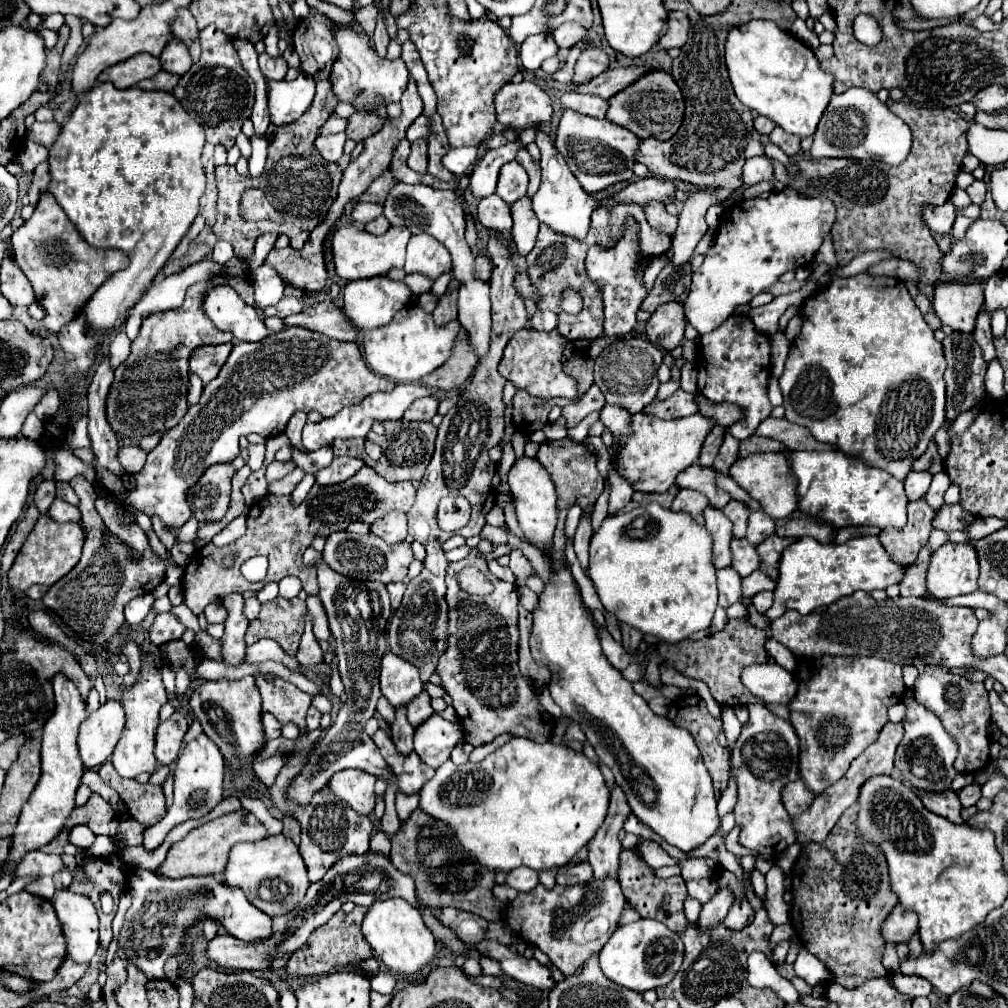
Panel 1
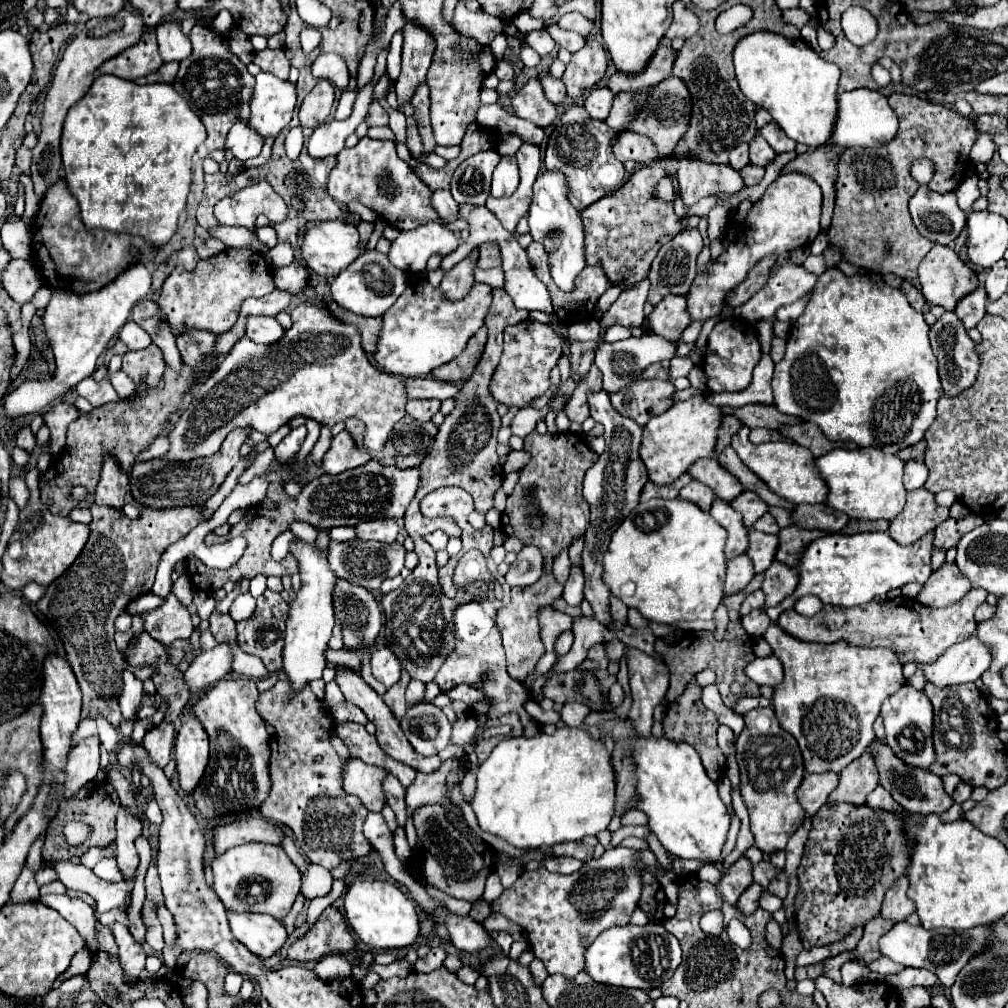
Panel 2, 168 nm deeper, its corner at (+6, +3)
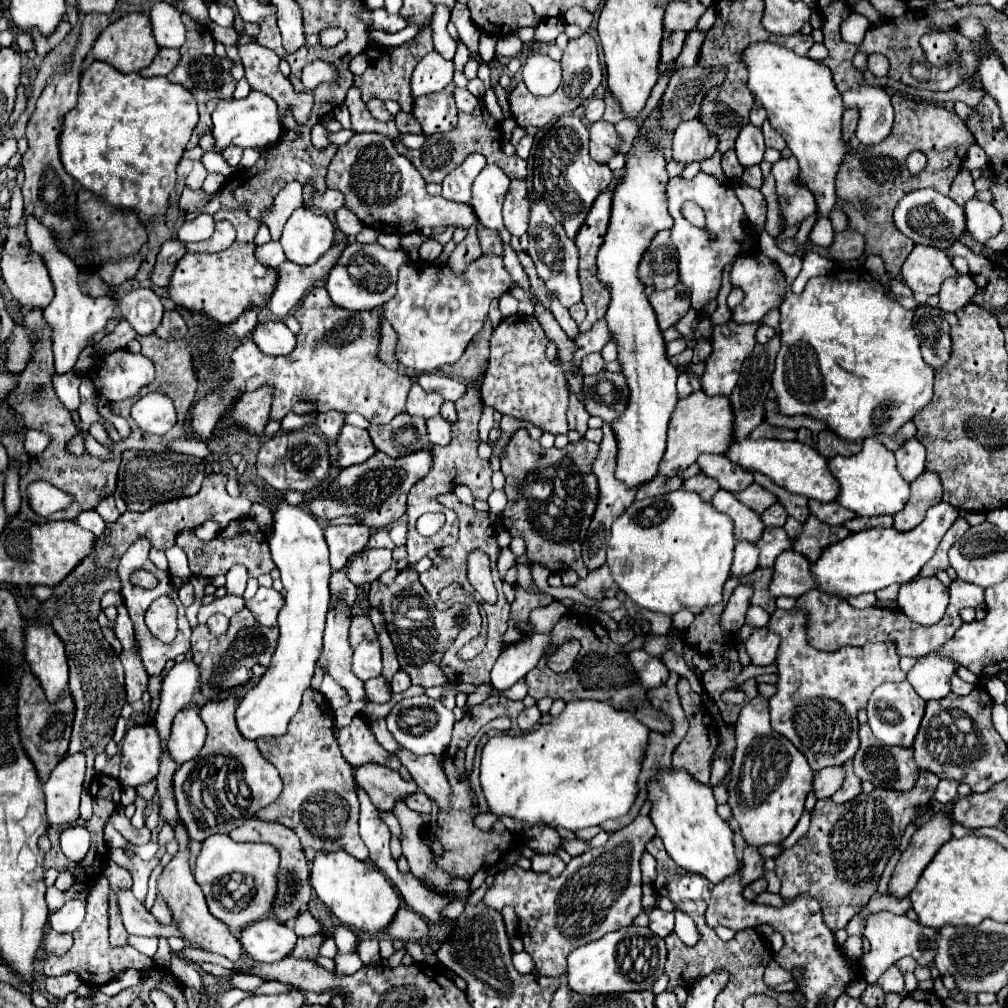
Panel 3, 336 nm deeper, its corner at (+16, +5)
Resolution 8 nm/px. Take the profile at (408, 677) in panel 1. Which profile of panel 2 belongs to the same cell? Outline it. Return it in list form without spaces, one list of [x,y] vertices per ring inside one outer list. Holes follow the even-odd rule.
[[[388,647],[372,651],[372,675],[386,687],[392,687],[394,683],[398,683],[400,661],[394,657],[394,653]]]

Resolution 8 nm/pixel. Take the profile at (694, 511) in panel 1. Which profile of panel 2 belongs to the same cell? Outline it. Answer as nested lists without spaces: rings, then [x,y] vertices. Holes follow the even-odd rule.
[[[692,481],[690,485],[686,485],[680,491],[680,499],[690,499],[690,501],[698,503],[698,507],[702,507],[702,511],[708,511],[712,501],[716,499],[716,493],[708,485],[704,485],[700,481]]]

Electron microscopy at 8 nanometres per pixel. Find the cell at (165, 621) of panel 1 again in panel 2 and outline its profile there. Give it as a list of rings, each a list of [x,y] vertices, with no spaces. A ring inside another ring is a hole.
[[[168,593],[168,597],[164,597],[164,603],[158,609],[142,613],[142,621],[144,629],[166,647],[172,663],[178,663],[184,653],[174,649],[172,643],[176,639],[190,639],[194,631],[188,609],[172,593]]]

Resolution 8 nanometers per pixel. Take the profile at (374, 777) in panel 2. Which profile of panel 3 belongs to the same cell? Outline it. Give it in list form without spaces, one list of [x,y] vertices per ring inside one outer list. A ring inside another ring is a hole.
[[[360,765],[354,769],[354,781],[364,789],[378,811],[388,811],[400,797],[406,797],[418,789],[414,781],[404,781],[398,771],[384,765]]]

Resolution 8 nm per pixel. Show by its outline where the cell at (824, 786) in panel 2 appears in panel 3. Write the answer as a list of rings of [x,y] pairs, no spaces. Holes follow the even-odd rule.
[[[832,767],[832,769],[824,769],[820,773],[814,773],[812,779],[812,789],[816,793],[816,799],[826,799],[832,797],[844,781],[844,769],[842,767]]]

